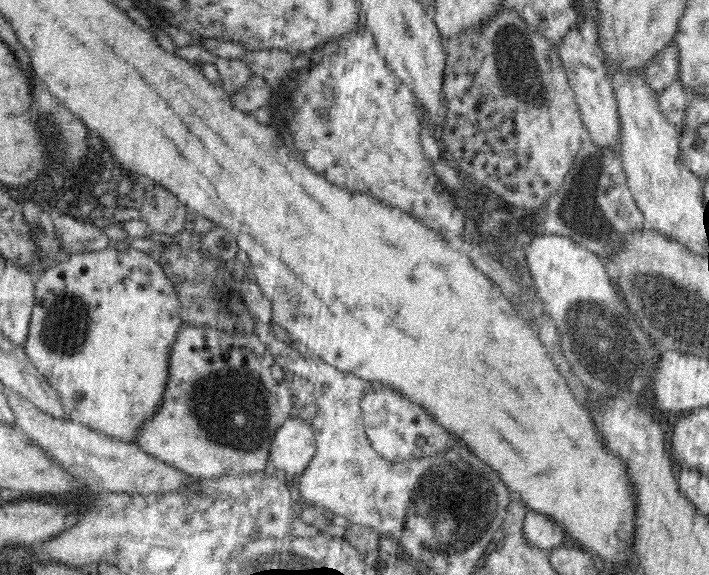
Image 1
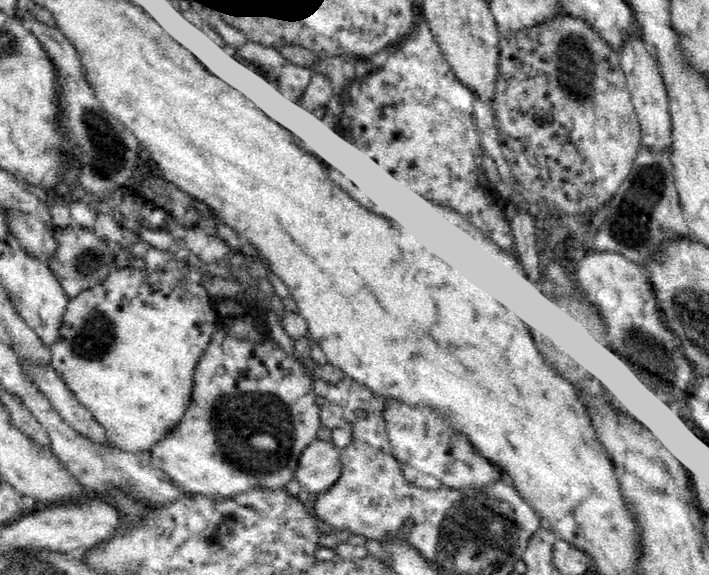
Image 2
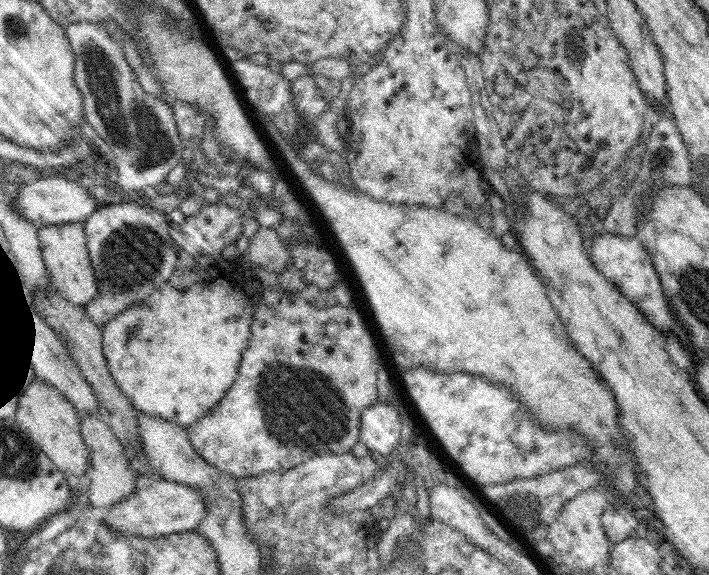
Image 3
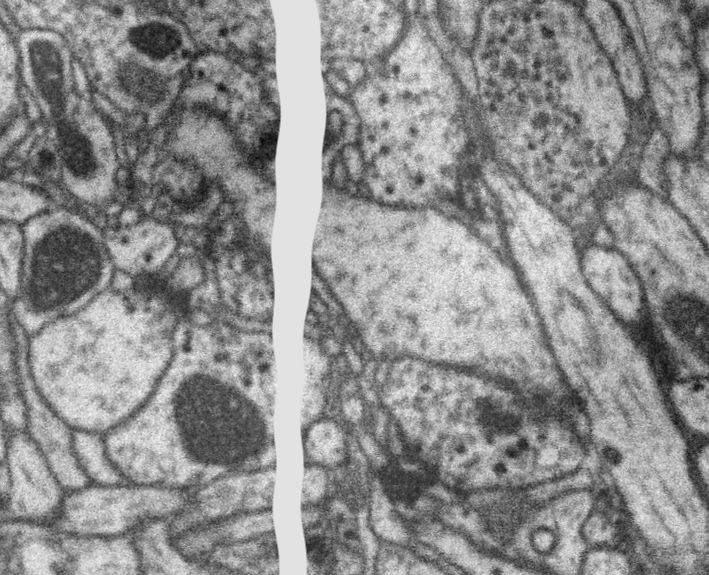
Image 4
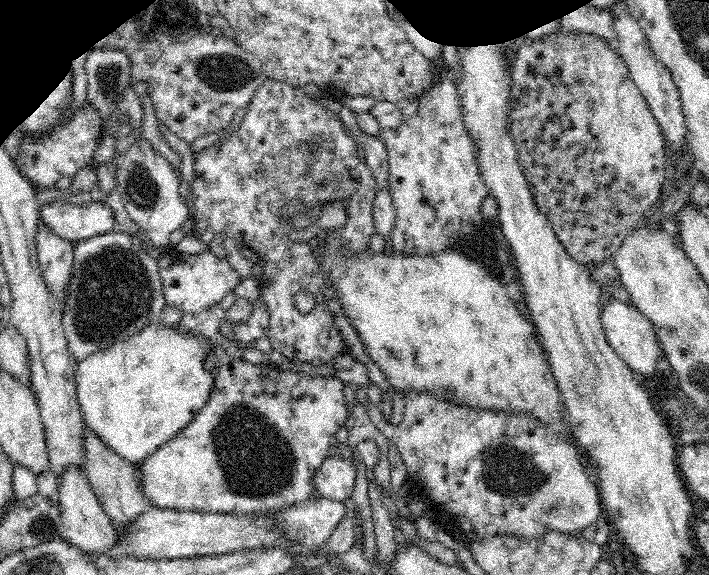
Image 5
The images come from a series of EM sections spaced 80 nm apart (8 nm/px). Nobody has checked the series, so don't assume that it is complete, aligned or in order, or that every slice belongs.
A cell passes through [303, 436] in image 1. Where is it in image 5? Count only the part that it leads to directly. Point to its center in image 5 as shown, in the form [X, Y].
[336, 479]

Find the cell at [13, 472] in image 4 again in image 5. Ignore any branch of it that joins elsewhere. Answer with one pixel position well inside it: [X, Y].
[84, 522]

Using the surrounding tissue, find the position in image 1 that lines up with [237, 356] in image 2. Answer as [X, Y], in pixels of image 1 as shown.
[202, 336]

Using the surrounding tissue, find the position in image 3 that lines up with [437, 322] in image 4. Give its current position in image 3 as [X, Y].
[441, 319]

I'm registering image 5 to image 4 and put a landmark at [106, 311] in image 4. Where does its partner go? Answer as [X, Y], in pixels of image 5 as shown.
[159, 337]

